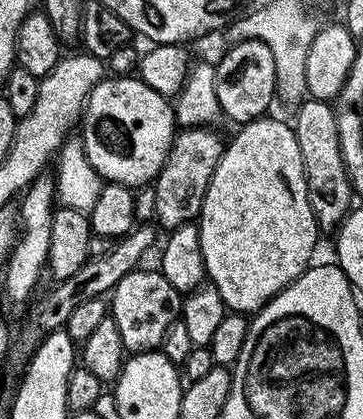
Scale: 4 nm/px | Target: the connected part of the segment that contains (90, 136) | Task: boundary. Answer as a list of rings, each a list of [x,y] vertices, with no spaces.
[[[107,76],[90,91],[84,107],[84,119],[80,124],[86,131],[81,131],[80,137],[87,159],[101,179],[131,188],[142,188],[153,183],[166,163],[176,133],[176,110],[166,102],[169,101],[138,76]]]

